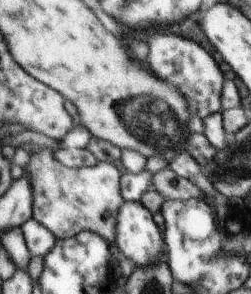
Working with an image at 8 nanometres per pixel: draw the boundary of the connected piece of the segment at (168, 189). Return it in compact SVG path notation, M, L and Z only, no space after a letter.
M168 166L150 176L149 187L164 199L186 201L189 198L202 200L200 190L187 178L176 175Z

